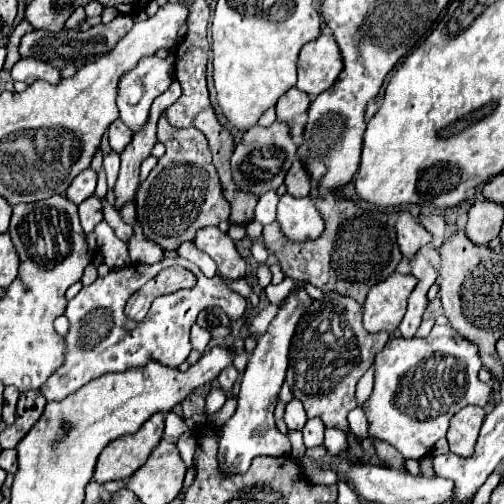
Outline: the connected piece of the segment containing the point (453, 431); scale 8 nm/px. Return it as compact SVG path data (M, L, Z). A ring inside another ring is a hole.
M467 406L459 410L451 418L451 426L447 432L449 450L459 456L471 456L471 452L475 450L475 442L477 442L483 418L485 418L485 410L479 406Z

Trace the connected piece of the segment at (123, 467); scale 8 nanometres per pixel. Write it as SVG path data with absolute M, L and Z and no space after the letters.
M153 414L135 434L127 434L111 442L99 456L95 480L105 484L109 480L125 480L139 470L153 448L159 444L165 428L165 414Z

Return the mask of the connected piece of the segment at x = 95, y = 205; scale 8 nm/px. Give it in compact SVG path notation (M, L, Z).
M91 196L89 200L83 200L83 204L79 204L79 218L81 218L83 230L87 234L93 232L93 228L103 220L101 200L97 196Z

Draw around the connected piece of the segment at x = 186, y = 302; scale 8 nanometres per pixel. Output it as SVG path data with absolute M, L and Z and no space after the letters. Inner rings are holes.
M165 258L159 264L131 264L119 270L111 270L107 276L97 278L91 286L83 286L81 292L69 300L65 316L71 322L71 330L65 336L67 340L67 362L47 384L43 384L41 392L47 400L63 400L71 392L79 390L83 384L107 374L107 372L123 372L127 368L143 368L149 360L155 360L163 366L179 366L191 352L189 328L197 320L199 312L207 306L219 306L223 312L237 320L245 314L247 302L241 294L233 292L221 278L205 278L203 272L189 260L183 258ZM167 266L185 266L197 276L197 284L189 290L179 290L173 294L165 294L163 298L155 298L149 308L149 314L141 322L133 322L123 314L125 302L131 294L135 294L147 278L155 278L159 270Z

